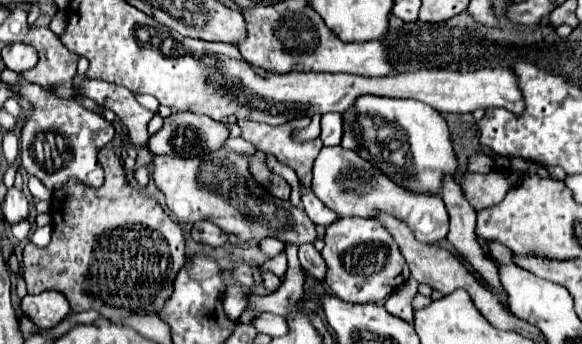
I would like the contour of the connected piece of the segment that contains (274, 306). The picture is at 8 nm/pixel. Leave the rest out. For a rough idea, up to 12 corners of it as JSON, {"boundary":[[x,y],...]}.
{"boundary":[[285,243],[285,283],[267,295],[247,291],[247,309],[297,315],[305,275],[297,245]]}

